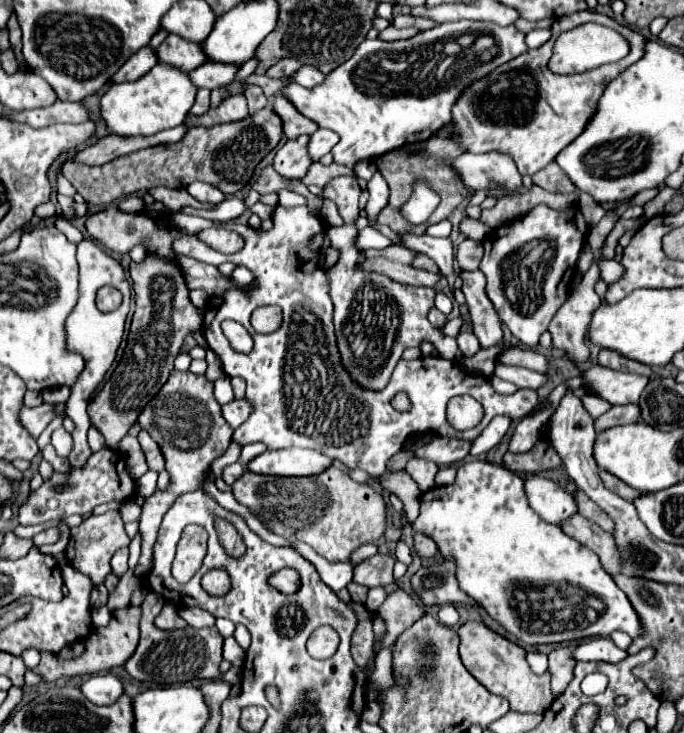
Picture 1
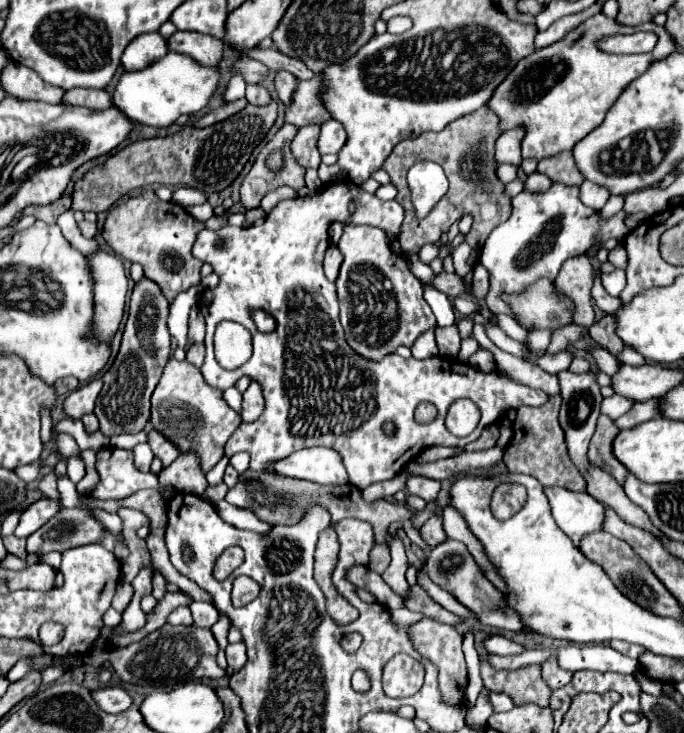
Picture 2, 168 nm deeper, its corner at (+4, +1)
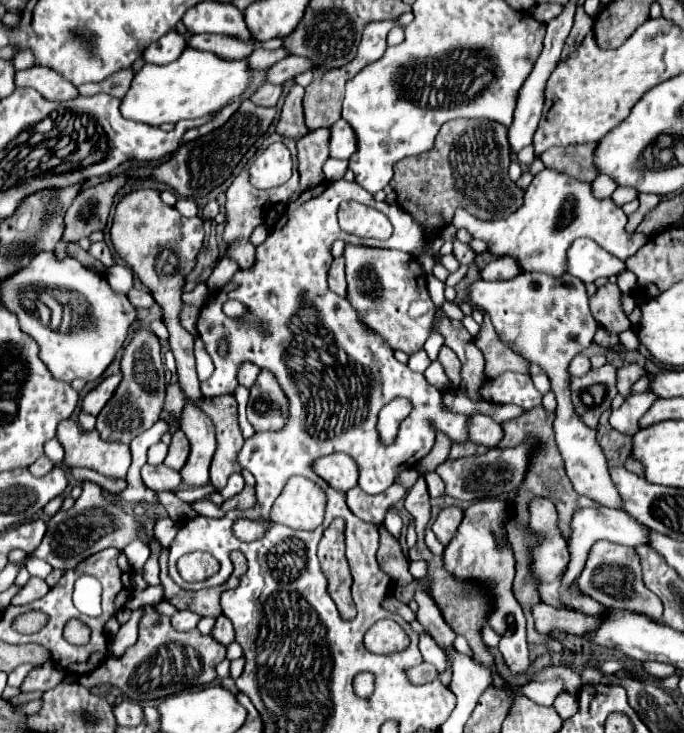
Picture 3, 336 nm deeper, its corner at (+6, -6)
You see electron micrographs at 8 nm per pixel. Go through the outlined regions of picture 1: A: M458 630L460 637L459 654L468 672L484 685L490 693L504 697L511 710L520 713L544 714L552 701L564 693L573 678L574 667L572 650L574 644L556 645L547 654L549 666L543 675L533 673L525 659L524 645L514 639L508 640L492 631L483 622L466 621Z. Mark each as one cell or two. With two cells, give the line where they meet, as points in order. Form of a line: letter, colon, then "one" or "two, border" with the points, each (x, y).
A: two, border (548, 669), (550, 674), (550, 690), (555, 697)

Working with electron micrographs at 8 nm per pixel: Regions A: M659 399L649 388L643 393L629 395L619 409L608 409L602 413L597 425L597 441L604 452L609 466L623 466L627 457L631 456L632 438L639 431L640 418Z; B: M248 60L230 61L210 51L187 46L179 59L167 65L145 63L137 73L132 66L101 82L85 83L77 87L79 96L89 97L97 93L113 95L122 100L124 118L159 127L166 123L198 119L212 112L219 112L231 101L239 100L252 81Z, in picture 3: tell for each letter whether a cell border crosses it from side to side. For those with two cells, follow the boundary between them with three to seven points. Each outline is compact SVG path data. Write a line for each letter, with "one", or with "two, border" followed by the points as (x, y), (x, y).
A: two, border (611, 410), (608, 418), (609, 424), (620, 432), (632, 436)
B: two, border (135, 73), (129, 86), (121, 99)

